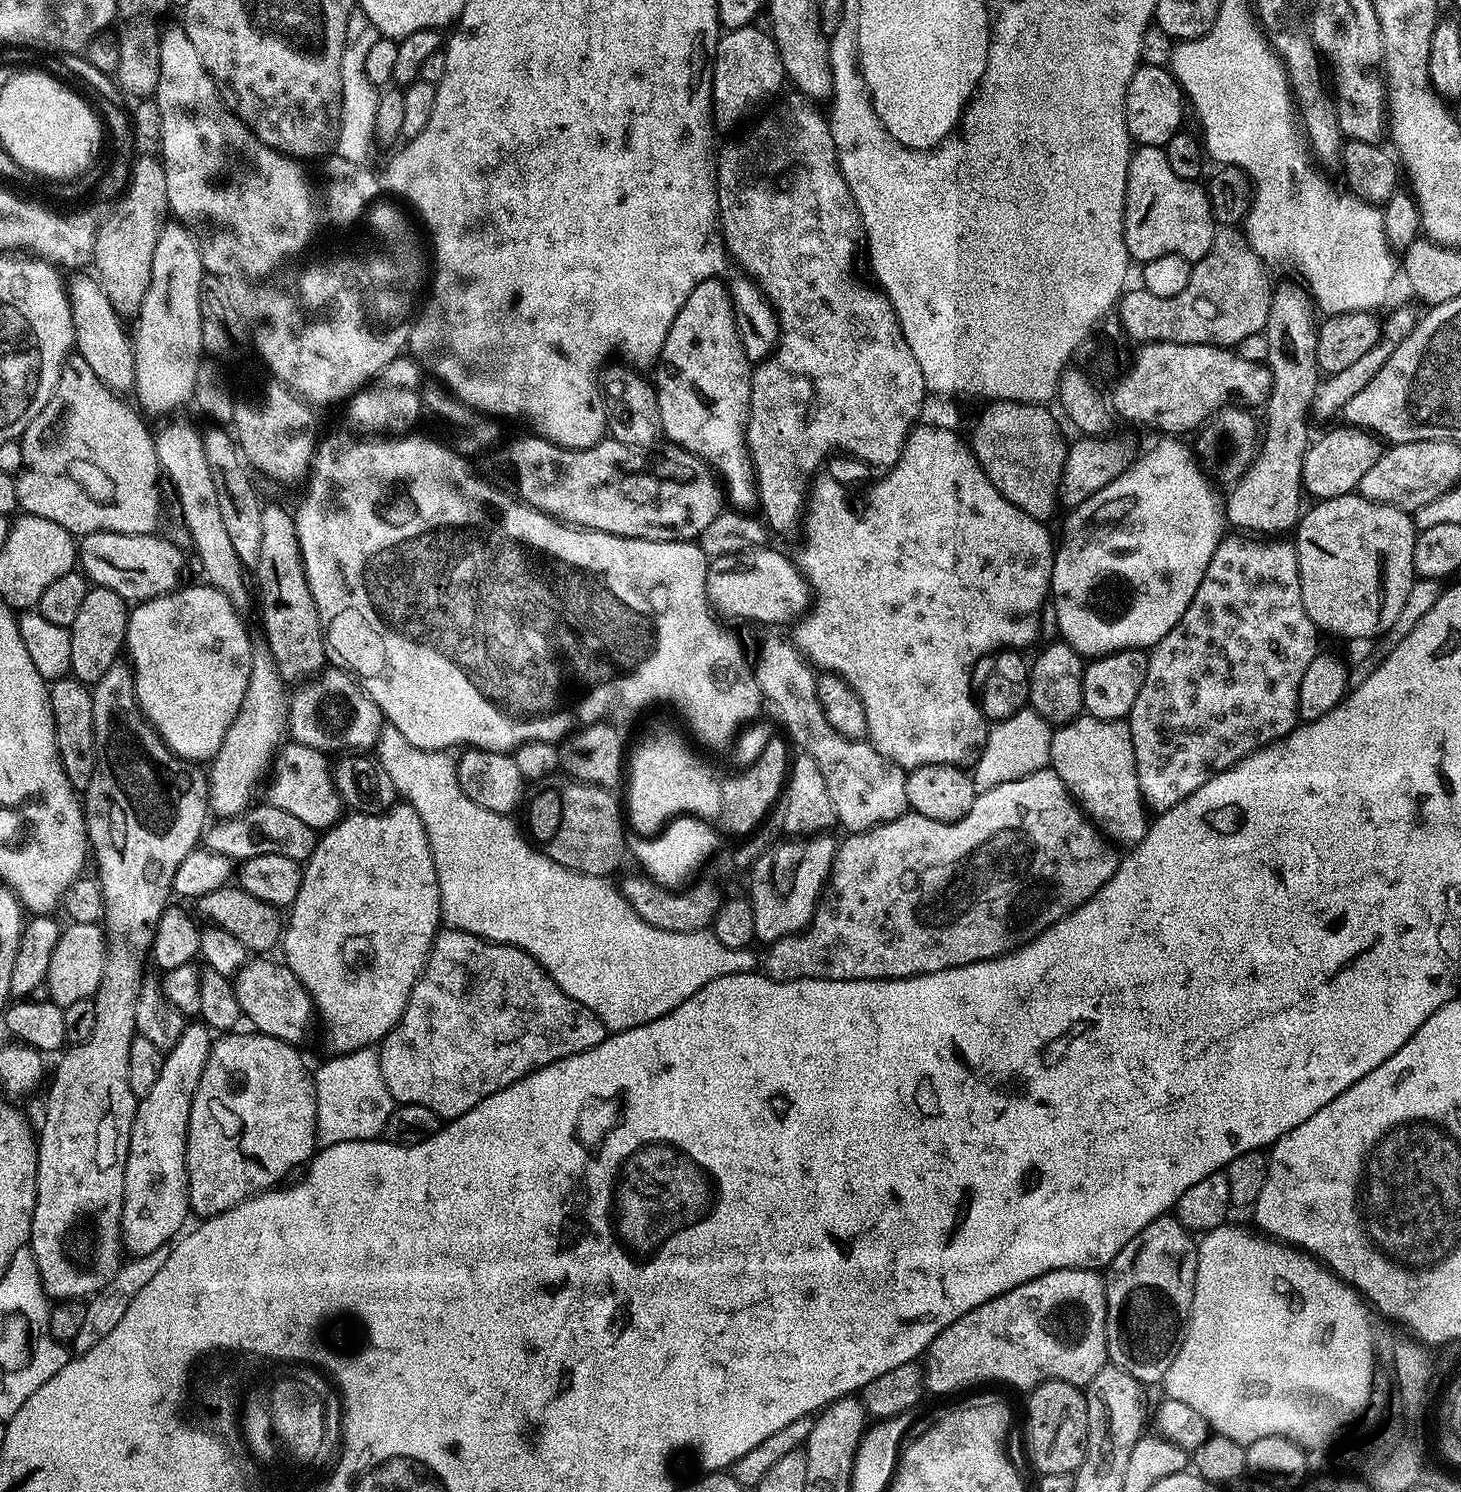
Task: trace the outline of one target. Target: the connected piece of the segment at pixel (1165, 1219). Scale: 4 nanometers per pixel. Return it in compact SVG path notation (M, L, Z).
M1165 1214L1150 1222L1150 1226L1146 1226L1138 1234L1134 1234L1134 1238L1130 1238L1130 1242L1126 1242L1122 1250L1118 1250L1118 1254L1106 1269L1104 1289L1108 1307L1108 1359L1145 1386L1159 1385L1166 1370L1170 1370L1174 1358L1178 1358L1180 1341L1184 1338L1188 1315L1194 1302L1196 1246L1193 1233L1182 1227L1175 1215Z

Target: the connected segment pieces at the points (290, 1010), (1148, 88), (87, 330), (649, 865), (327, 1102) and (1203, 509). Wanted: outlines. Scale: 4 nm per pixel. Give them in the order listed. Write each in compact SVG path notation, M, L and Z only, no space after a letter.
M252 958L241 965L234 977L238 1006L243 1019L248 1019L255 1031L284 1040L293 1046L299 1045L299 1040L308 1028L308 1019L314 1016L312 999L287 964L275 964L268 959L272 958Z
M1141 63L1130 78L1130 86L1126 90L1124 113L1129 136L1137 145L1163 148L1176 132L1181 131L1180 119L1184 116L1184 104L1186 108L1186 100L1176 77L1167 67Z
M76 274L66 284L66 293L70 304L70 314L74 322L75 355L81 356L88 363L90 370L98 374L102 383L124 394L135 385L134 354L129 333L124 332L125 321L110 306L110 298L106 298L106 290L102 290L100 281L92 274Z
M679 816L669 821L654 837L642 837L634 831L625 835L625 849L643 867L649 879L673 890L687 885L718 848L717 829L696 816Z
M375 1047L359 1048L353 1052L342 1052L331 1057L320 1069L315 1069L316 1082L316 1143L320 1148L329 1148L338 1142L375 1140L383 1133L390 1118L394 1101L386 1082L382 1078L380 1054Z
M1160 438L1149 452L1135 457L1124 472L1118 474L1108 485L1104 486L1092 497L1086 498L1080 505L1073 507L1064 520L1064 533L1058 536L1055 545L1054 566L1052 567L1052 590L1050 593L1050 608L1056 611L1056 628L1060 631L1059 639L1069 644L1082 658L1108 656L1111 652L1121 652L1127 648L1151 650L1156 643L1186 614L1186 606L1194 598L1194 590L1198 590L1198 582L1206 574L1206 566L1210 566L1210 558L1214 558L1214 550L1218 550L1220 541L1226 535L1226 508L1222 503L1222 496L1212 489L1206 473L1200 469L1196 456L1183 444L1180 438Z

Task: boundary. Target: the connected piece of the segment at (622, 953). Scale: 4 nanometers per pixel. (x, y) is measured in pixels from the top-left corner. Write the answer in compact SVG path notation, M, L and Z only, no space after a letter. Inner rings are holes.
M385 726L381 730L380 738L377 740L374 749L375 759L382 766L382 770L386 770L386 774L390 774L390 782L394 782L399 799L407 802L418 814L418 818L422 818L422 826L428 835L430 850L434 858L434 870L438 874L440 915L443 923L448 928L457 928L463 932L469 932L475 936L480 936L483 940L490 940L494 944L515 944L522 951L529 952L548 971L550 978L554 978L554 982L558 982L558 986L563 992L570 994L570 998L582 1002L582 1006L594 1010L594 1014L599 1016L609 1033L624 1032L628 1028L642 1026L646 1022L654 1022L654 1018L662 1018L662 1014L670 1014L670 1010L682 1006L682 1002L686 1002L686 998L690 998L698 990L702 990L702 986L706 986L706 982L714 982L714 978L738 974L739 972L757 971L758 956L752 953L753 949L751 947L731 948L720 943L719 938L708 930L702 932L667 932L661 928L650 926L632 909L623 891L617 885L615 888L611 884L613 882L611 879L575 872L551 860L539 847L534 846L533 841L523 831L520 833L516 829L516 824L512 821L513 817L511 815L503 816L494 810L486 810L486 806L478 806L478 802L470 802L470 798L466 798L466 790L462 790L462 786L458 782L457 757L455 755L451 756L452 754L448 750L439 752L422 750L418 746L414 746L414 742L409 742L403 736L402 730L391 726Z

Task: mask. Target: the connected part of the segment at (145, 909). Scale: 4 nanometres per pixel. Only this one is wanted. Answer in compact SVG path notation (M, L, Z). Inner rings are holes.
M112 663L110 668L98 678L98 682L91 685L90 691L92 705L94 706L94 726L92 729L94 730L94 746L96 747L96 765L94 766L94 778L90 778L90 786L82 793L82 807L84 809L84 824L88 827L90 856L93 861L96 859L96 868L100 871L98 879L102 890L102 898L104 899L102 927L106 947L104 949L104 965L102 966L102 982L98 982L98 990L94 997L94 1034L90 1034L90 1038L86 1038L84 1044L71 1045L59 1057L61 1060L56 1064L56 1077L53 1078L52 1085L48 1088L48 1105L44 1108L44 1125L38 1128L36 1205L32 1215L32 1239L30 1241L30 1247L38 1262L40 1281L44 1291L48 1293L49 1297L55 1298L57 1301L78 1300L95 1296L97 1292L101 1292L106 1287L110 1282L110 1278L114 1278L114 1274L118 1274L122 1263L120 1214L122 1212L122 1202L124 1201L124 1167L126 1166L128 1147L130 1146L130 1130L132 1129L138 1103L138 1097L130 1090L130 1082L128 1081L130 1042L137 1036L134 1010L140 997L140 990L146 984L146 980L144 980L144 963L147 965L150 960L149 949L151 949L154 942L158 918L165 908L169 907L170 900L168 900L168 896L173 895L172 882L174 874L178 874L178 866L182 866L183 860L186 859L186 854L190 854L201 843L206 832L206 825L209 823L208 816L210 817L208 778L205 769L199 763L183 760L177 752L170 751L167 742L156 733L156 729L152 727L152 723L148 721L147 716L140 711L140 706L136 703L136 681L132 675L131 667L127 663Z

